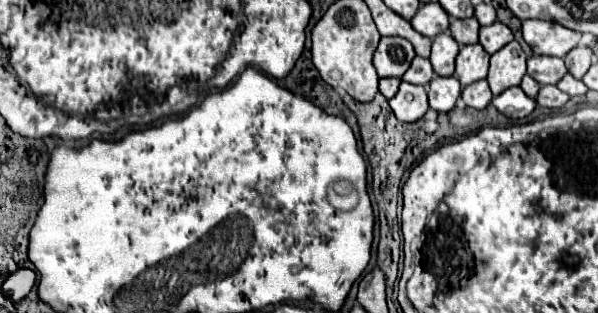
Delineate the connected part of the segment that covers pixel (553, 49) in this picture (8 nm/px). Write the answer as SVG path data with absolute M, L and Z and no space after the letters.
M542 19L522 21L522 35L536 55L552 55L552 57L564 57L580 41L578 31L570 31L554 21Z

